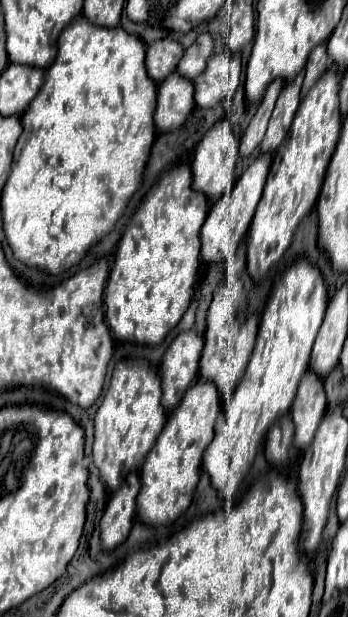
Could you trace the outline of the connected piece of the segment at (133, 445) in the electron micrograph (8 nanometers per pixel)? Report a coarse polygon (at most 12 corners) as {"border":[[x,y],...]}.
{"border":[[117,363],[95,413],[93,463],[109,491],[165,425],[161,379]]}

